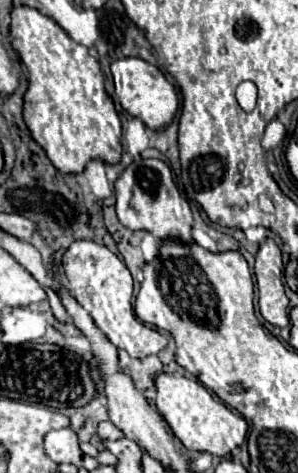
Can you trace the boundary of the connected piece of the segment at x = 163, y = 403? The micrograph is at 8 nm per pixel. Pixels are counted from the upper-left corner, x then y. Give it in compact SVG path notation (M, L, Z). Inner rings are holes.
M159 374L157 384L157 410L171 426L173 434L183 442L187 450L209 452L213 456L227 456L233 448L241 446L247 438L247 422L238 412L229 410L225 404L215 400L203 384L189 380L181 374Z

